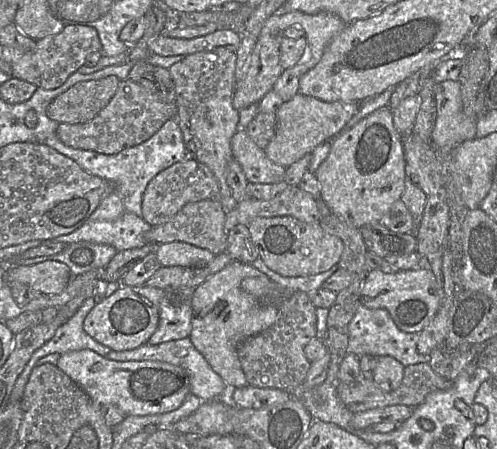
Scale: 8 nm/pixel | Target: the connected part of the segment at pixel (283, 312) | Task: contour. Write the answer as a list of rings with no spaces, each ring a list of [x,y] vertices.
[[[267,275],[244,278],[242,290],[256,297],[262,305],[274,306],[278,316],[273,325],[243,340],[237,355],[249,386],[270,388],[287,393],[299,387],[308,374],[311,362],[306,358],[304,347],[316,338],[316,308],[308,294],[279,285]]]

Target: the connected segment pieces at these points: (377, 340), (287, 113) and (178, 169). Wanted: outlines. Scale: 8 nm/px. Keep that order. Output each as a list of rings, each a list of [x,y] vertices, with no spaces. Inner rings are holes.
[[[360,304],[348,326],[347,352],[361,356],[391,356],[405,367],[418,363],[429,363],[430,356],[417,351],[419,333],[401,331],[385,309],[370,309]]]
[[[297,93],[276,112],[275,135],[264,152],[272,162],[287,169],[305,155],[311,154],[318,145],[340,134],[357,111],[358,104],[325,102]]]
[[[193,157],[176,163],[156,175],[142,197],[142,219],[151,227],[166,223],[188,203],[217,199],[220,188],[211,170]]]

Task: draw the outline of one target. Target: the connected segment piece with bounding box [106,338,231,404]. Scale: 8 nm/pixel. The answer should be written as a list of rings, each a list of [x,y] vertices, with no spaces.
[[[189,338],[169,341],[158,345],[143,344],[140,347],[126,351],[113,351],[106,358],[116,361],[160,361],[174,366],[181,367],[185,370],[190,384],[190,393],[201,399],[201,402],[210,402],[214,400],[230,403],[229,387],[224,380],[215,373],[203,355],[194,347]]]

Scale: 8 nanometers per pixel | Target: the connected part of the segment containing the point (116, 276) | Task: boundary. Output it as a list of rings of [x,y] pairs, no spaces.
[[[146,244],[143,247],[140,248],[133,248],[133,249],[128,249],[124,251],[117,252],[117,254],[113,257],[113,259],[109,262],[109,264],[100,271],[100,279],[97,281],[97,283],[94,286],[94,293],[95,293],[95,288],[97,287],[99,281],[105,281],[108,283],[111,282],[121,282],[122,278],[137,264],[139,263],[142,259],[144,259],[147,255],[150,253],[153,253],[156,250],[156,246],[159,244]]]

